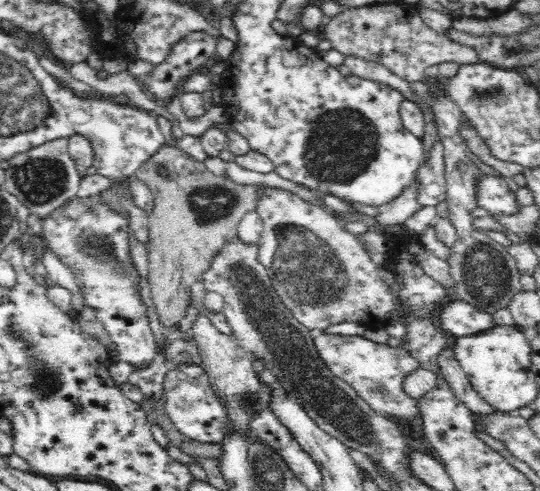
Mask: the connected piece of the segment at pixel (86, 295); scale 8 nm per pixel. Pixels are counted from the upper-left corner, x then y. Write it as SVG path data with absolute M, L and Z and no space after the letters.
M102 192L96 195L74 195L66 203L58 205L50 213L41 217L40 233L24 231L16 239L17 246L21 252L28 251L34 261L42 263L46 255L56 257L64 267L70 269L70 275L80 291L80 297L88 309L94 311L94 317L104 325L108 331L114 347L119 353L118 359L138 365L142 368L150 363L156 353L156 343L150 328L150 317L148 317L148 305L144 303L142 295L142 275L134 265L132 253L130 253L130 229L127 219L119 213L108 201L108 194Z

